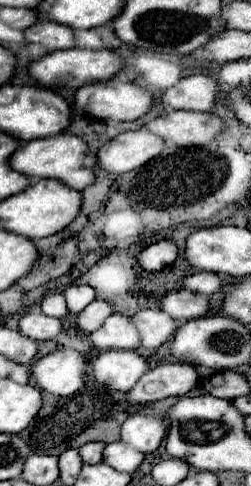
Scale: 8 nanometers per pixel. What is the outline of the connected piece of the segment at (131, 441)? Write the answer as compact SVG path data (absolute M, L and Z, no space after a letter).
M131 414L121 426L121 440L139 452L155 452L167 434L167 418L151 414Z

